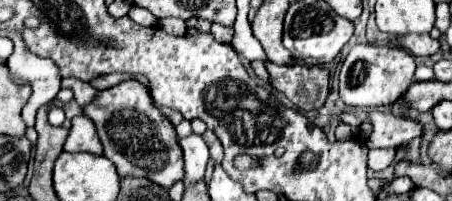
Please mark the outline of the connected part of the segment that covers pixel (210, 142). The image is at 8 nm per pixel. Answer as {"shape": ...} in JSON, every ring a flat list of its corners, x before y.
{"shape":[[205,131,205,133,203,133,203,139,205,139,205,143,207,143,209,154,214,165,221,163,224,153,221,141,219,141,219,139,215,137,215,133,211,133,211,131]]}

